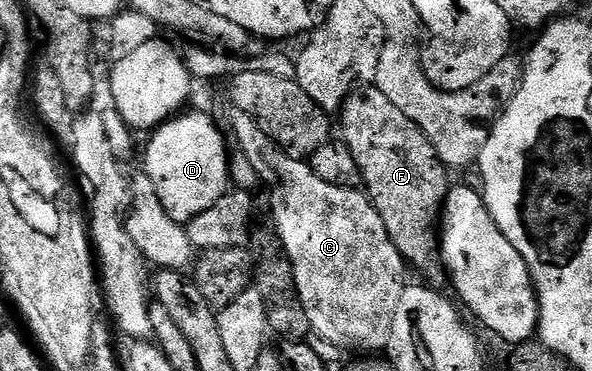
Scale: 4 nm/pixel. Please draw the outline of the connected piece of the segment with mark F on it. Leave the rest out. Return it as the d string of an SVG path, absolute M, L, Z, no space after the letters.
M359 86L347 97L342 108L337 113L337 124L343 127L341 139L343 143L349 146L353 158L359 167L359 179L362 187L365 189L366 196L371 200L377 213L381 216L385 229L388 230L389 238L400 251L404 260L413 269L420 268L423 272L431 272L435 264L431 261L431 252L433 256L433 232L431 236L431 227L436 227L437 213L441 205L447 199L449 183L447 184L447 175L449 169L447 165L441 162L437 150L425 138L425 134L381 90L374 86Z

